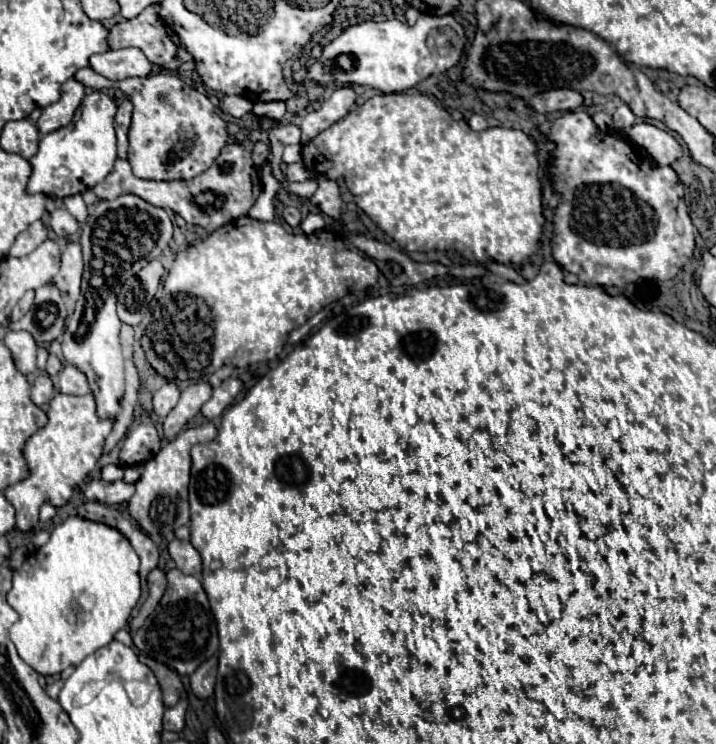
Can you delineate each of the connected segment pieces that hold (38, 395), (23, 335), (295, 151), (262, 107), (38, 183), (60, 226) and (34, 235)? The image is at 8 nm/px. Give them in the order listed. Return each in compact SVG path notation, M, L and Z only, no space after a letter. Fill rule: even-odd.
M42 373L36 377L34 385L32 385L32 401L36 405L44 405L54 397L54 383L50 379L48 373Z
M8 331L4 337L6 347L12 351L16 367L26 375L36 369L36 341L26 331Z
M288 145L282 155L282 163L296 163L302 159L302 145Z
M270 101L270 103L254 103L254 115L258 117L268 117L268 119L280 119L286 115L286 105L282 101Z
M94 91L84 97L74 119L52 133L42 135L38 153L30 159L32 177L28 193L46 193L52 197L68 197L84 193L104 181L116 161L116 135L114 135L116 101L106 93Z
M66 209L52 211L50 217L48 217L48 223L54 229L54 233L60 235L60 237L70 237L78 231L78 221Z
M40 219L40 221L34 221L26 231L22 231L22 233L16 237L16 243L14 243L12 249L10 249L10 255L12 255L12 257L28 255L28 253L32 253L46 237L48 237L48 227L46 227L46 223L44 223L42 219Z

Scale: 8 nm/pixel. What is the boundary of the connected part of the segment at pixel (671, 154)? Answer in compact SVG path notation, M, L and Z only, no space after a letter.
M636 123L634 125L636 137L632 137L632 143L646 151L646 155L656 163L656 165L672 165L684 155L682 145L664 129L658 129L650 123Z

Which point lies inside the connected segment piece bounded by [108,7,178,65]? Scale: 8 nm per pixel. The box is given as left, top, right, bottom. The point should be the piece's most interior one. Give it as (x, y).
(147, 32)

